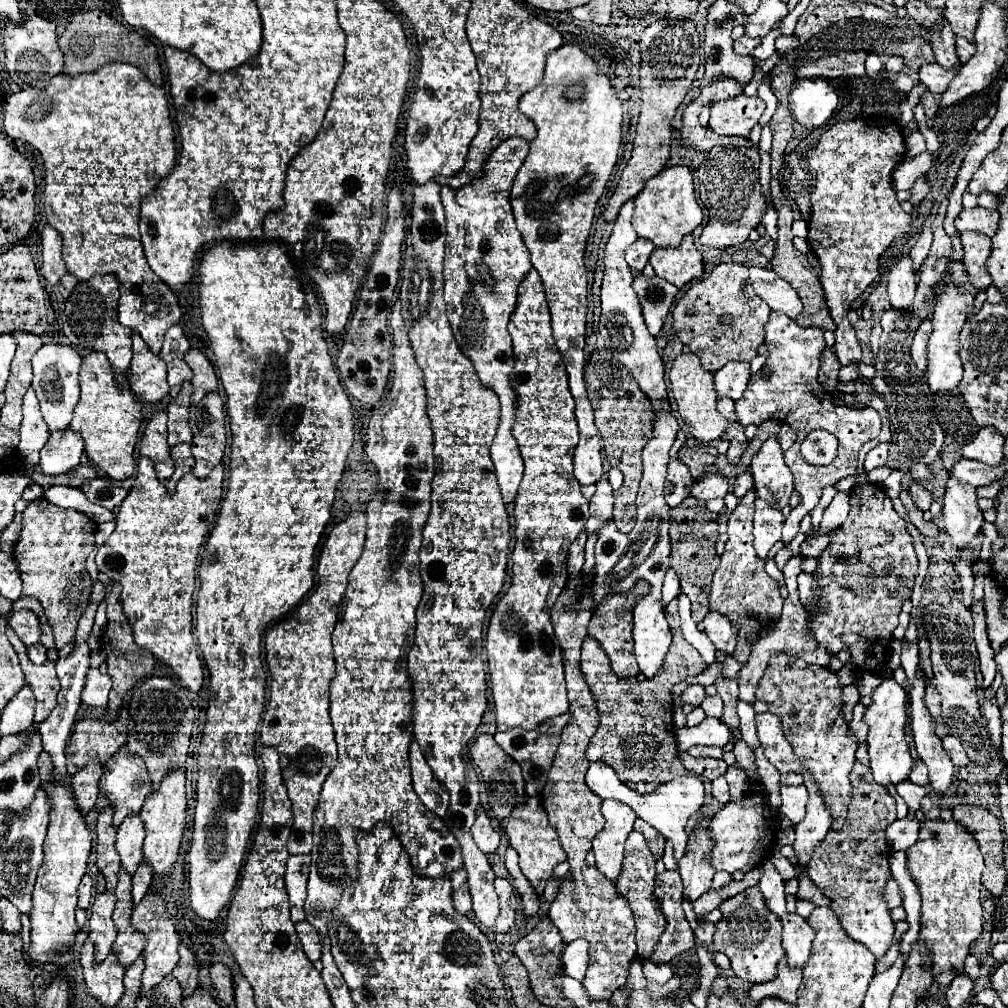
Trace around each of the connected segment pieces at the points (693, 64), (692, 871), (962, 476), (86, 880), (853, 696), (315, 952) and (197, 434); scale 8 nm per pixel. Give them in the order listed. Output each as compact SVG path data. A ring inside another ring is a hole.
M690 16L690 18L664 18L654 20L642 28L642 48L638 52L638 60L632 60L632 72L620 82L622 88L632 90L632 100L640 100L640 116L636 124L636 138L632 156L622 172L622 178L602 214L606 222L612 222L620 206L634 198L646 184L648 178L656 176L670 158L670 126L672 118L682 104L690 84L694 82L698 64L700 64L700 48L704 36L706 16Z
M700 822L694 832L694 840L688 840L688 850L678 862L678 870L684 880L684 900L694 902L712 888L714 868L710 868L710 838L706 836L708 822Z
M958 460L954 464L954 468L950 470L950 478L956 478L962 484L972 484L972 486L984 486L990 484L998 478L1004 476L1004 468L1002 466L986 466L982 462L976 460Z
M84 874L82 882L78 886L78 906L86 910L90 906L90 898L92 898L92 880L88 874Z
M850 684L850 686L846 686L846 688L842 690L842 708L844 708L844 718L846 718L846 722L852 720L852 708L854 708L854 704L856 704L858 700L860 700L860 694L858 694L856 684Z
M306 920L304 922L298 922L296 924L296 932L298 932L298 938L304 946L304 952L306 956L314 962L320 958L320 952L322 952L322 944L320 944L320 936L316 932L316 928L312 928Z
M212 392L210 396L206 396L206 400L202 400L202 404L194 404L190 408L190 426L192 426L192 456L196 460L192 474L198 478L206 478L214 466L218 466L222 462L224 456L224 448L226 448L226 430L224 430L224 404L222 398Z

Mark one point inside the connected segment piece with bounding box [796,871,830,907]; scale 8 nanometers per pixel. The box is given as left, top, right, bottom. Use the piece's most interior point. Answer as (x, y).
(807, 890)

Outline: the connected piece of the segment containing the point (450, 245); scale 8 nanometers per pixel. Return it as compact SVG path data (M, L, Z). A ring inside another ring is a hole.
M520 136L504 140L488 158L482 178L472 180L460 190L442 186L442 204L446 210L446 258L444 258L444 298L446 314L454 332L458 346L464 356L472 362L484 388L490 388L500 398L500 424L496 438L490 446L492 462L496 468L498 484L504 502L514 502L524 464L518 450L518 442L512 436L512 426L516 422L518 396L510 386L510 370L514 368L512 338L508 332L510 316L516 310L518 286L532 270L528 248L516 230L510 190L514 178L528 156L528 142Z

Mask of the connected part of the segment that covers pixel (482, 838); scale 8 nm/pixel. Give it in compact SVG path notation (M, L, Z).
M480 812L476 816L476 822L472 826L472 836L474 836L478 848L482 852L486 852L486 854L494 852L498 848L498 844L500 844L500 834L492 828L490 818L486 816L486 812Z

